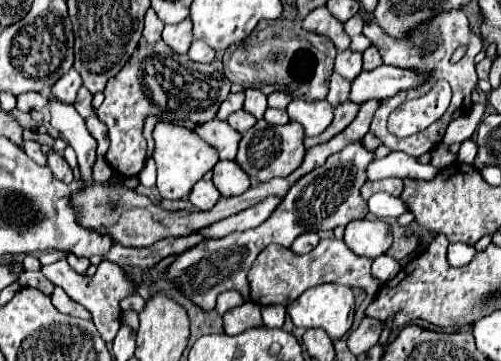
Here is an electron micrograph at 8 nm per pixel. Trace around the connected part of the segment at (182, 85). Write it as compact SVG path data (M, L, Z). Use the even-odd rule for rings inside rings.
M164 41L156 45L142 45L122 67L122 71L106 83L104 103L96 115L108 125L110 149L106 153L108 163L124 177L136 177L146 163L146 139L142 137L142 123L148 115L164 115L170 121L190 119L194 123L206 123L216 117L218 107L228 97L232 81L224 75L224 65L214 59L210 65L190 61L186 55L174 53ZM140 71L148 71L148 87L140 79Z

